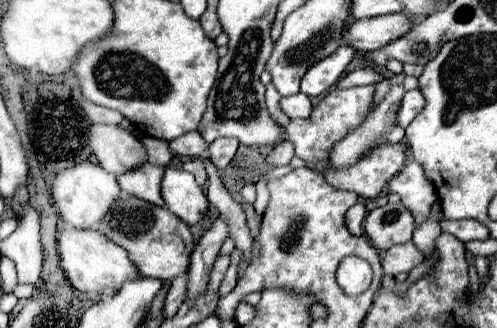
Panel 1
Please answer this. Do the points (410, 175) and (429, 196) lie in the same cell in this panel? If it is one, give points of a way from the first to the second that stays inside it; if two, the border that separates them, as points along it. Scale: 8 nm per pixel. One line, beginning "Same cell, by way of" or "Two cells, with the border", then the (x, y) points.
Same cell, by way of (417, 187)

